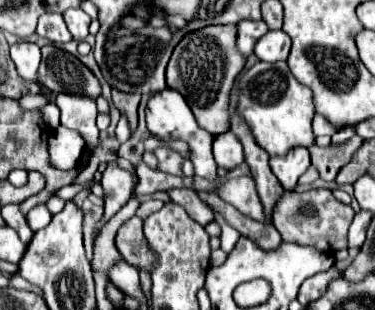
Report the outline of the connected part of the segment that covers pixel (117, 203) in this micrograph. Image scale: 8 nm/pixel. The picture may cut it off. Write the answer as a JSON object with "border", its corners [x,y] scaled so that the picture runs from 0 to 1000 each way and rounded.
{"border":[[[291,523],[285,548],[275,555],[269,600],[275,600],[275,652],[280,652],[275,710],[291,710],[344,645],[344,626],[360,606],[360,568],[339,548],[323,548],[312,523]]]}

